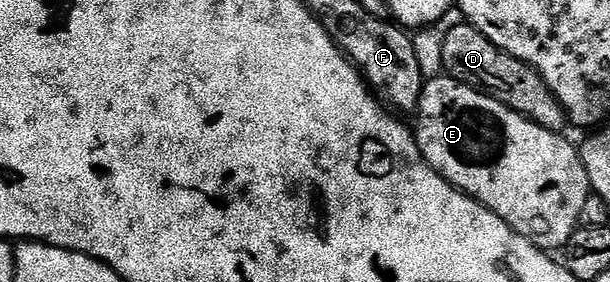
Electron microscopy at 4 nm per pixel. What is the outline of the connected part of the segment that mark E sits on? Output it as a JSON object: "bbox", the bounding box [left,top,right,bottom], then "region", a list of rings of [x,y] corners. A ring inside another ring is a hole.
{"bbox":[414,74,590,250],"region":[[[447,74],[433,76],[425,83],[414,119],[414,135],[428,165],[455,188],[498,214],[519,236],[539,248],[560,250],[575,234],[590,189],[579,147],[572,145],[567,135],[530,122],[487,92],[460,84]]]}

